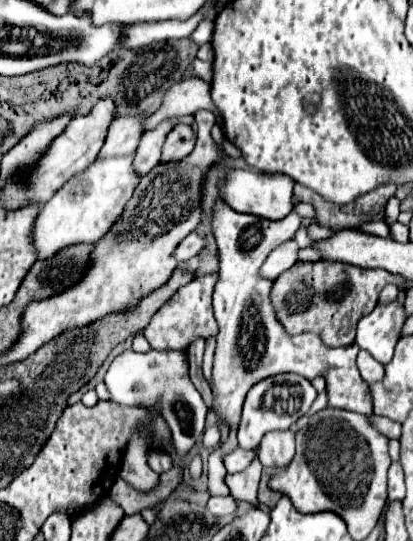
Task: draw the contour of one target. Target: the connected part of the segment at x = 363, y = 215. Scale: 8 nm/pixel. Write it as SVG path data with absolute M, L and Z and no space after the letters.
M295 183L293 193L299 201L311 203L315 207L315 217L321 227L339 231L347 227L361 227L367 221L381 221L385 215L385 203L395 193L395 185L381 185L375 191L369 191L371 195L365 193L353 203L343 207L335 207L335 203L327 203L315 191L309 191L309 187L301 187L299 183Z

